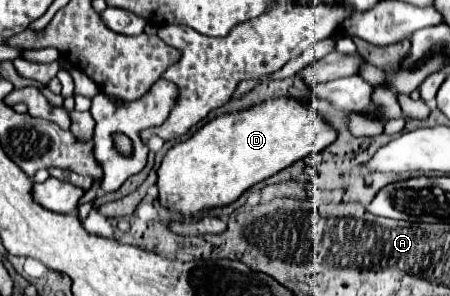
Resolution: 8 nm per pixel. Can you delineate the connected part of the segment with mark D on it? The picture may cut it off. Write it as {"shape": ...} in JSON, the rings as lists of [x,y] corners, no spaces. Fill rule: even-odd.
{"shape":[[[271,99],[247,111],[215,117],[165,153],[157,169],[159,203],[185,219],[207,209],[225,207],[255,183],[311,153],[323,151],[335,135],[315,107],[295,99]]]}

